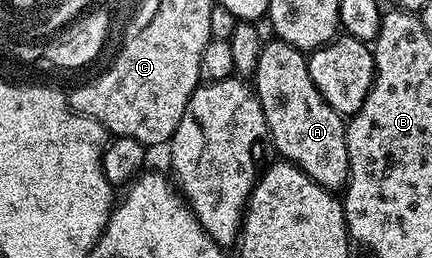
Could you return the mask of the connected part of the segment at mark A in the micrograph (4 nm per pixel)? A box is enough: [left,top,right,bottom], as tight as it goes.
[253,37,349,193]

